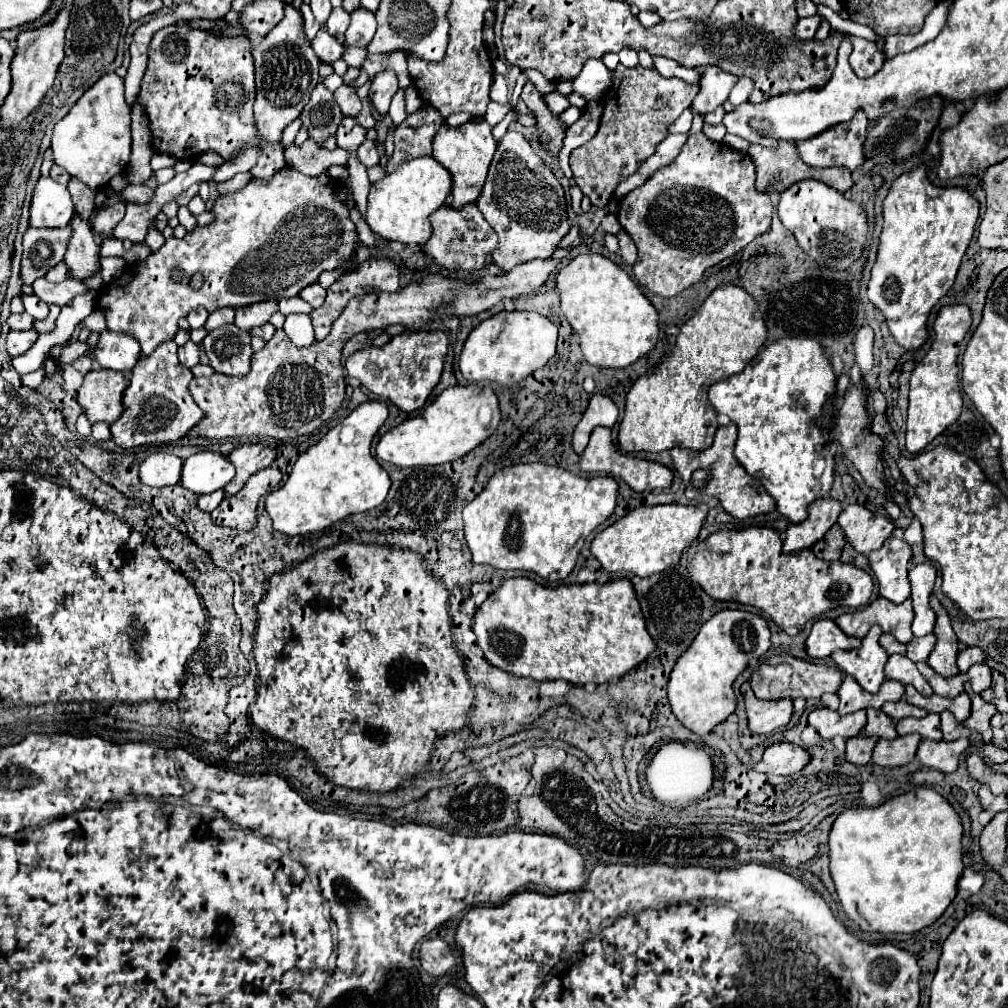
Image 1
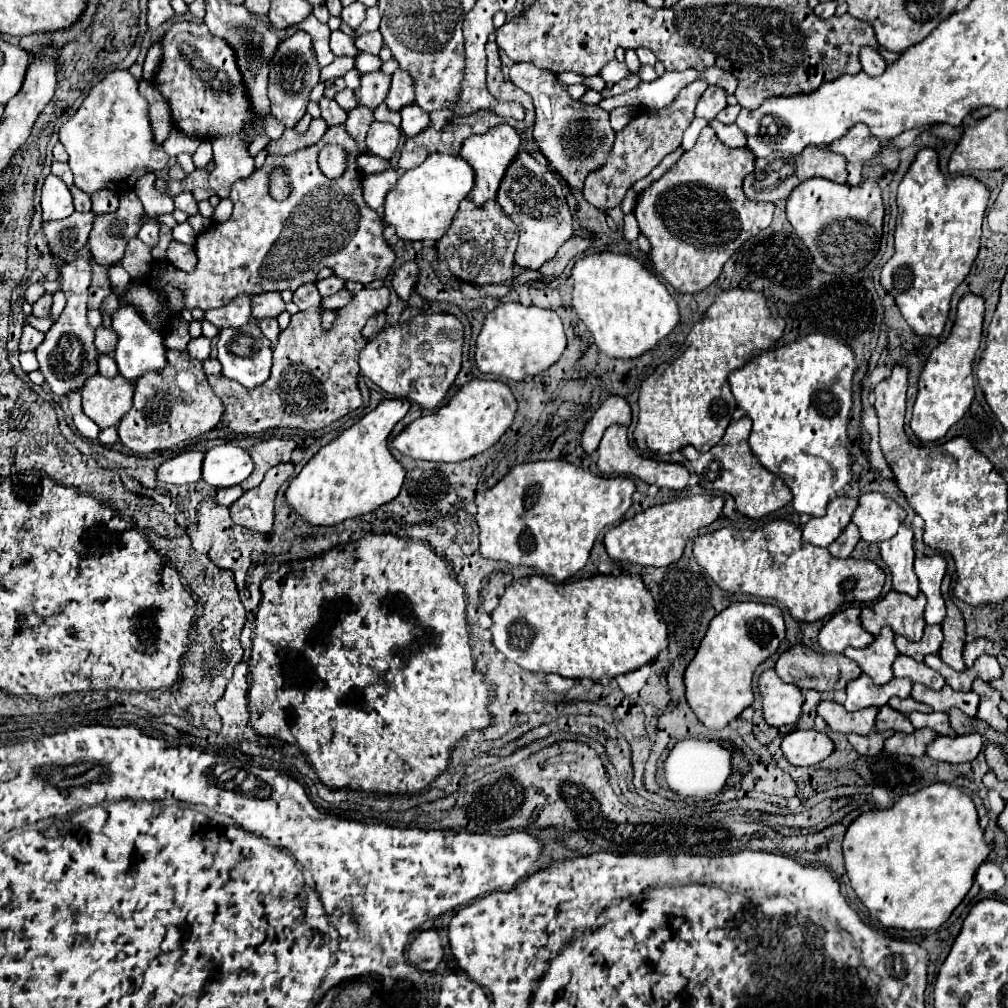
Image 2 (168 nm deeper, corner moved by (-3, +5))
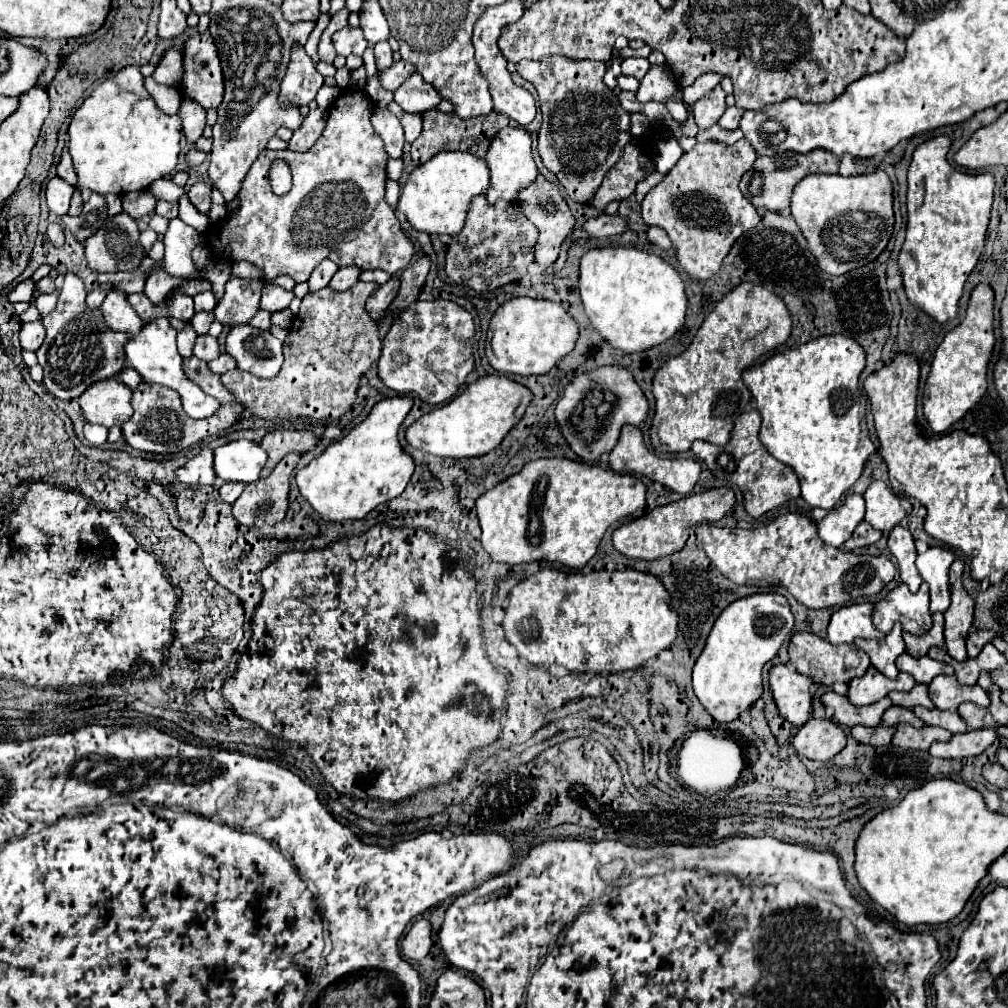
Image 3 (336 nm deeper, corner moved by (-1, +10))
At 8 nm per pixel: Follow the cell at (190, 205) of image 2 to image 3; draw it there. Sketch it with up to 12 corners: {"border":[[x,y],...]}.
{"border":[[194,184],[188,190],[188,200],[198,212],[210,210],[210,184]]}

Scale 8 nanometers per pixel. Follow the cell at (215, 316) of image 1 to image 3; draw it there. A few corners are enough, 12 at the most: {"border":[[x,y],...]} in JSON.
{"border":[[228,280],[213,310],[224,326],[260,310],[262,280]]}

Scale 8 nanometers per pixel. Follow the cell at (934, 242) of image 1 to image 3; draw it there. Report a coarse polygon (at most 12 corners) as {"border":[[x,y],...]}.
{"border":[[914,150],[896,258],[910,304],[958,314],[984,250],[992,176]]}

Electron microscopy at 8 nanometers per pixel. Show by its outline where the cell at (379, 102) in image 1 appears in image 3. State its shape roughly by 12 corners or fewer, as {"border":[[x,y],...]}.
{"border":[[418,72],[394,90],[404,112],[426,112],[440,96]]}

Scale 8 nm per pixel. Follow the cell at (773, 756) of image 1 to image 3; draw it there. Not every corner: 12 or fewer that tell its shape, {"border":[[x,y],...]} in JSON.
{"border":[[810,718],[792,746],[810,760],[830,760],[846,746],[832,720]]}

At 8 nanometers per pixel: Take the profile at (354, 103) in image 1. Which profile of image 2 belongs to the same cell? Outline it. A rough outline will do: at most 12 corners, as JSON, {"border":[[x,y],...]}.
{"border":[[380,69],[362,75],[358,103],[376,109],[388,95],[390,75]]}

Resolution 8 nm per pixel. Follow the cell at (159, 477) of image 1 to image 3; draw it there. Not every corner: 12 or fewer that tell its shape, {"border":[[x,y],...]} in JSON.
{"border":[[204,448],[176,470],[188,486],[214,484],[212,450]]}

